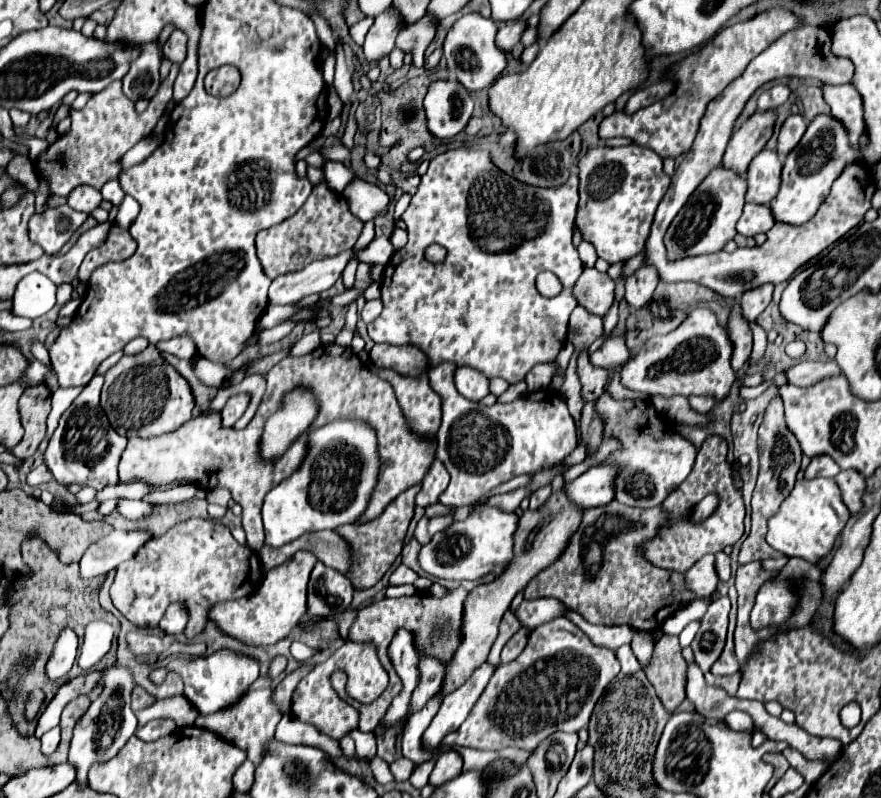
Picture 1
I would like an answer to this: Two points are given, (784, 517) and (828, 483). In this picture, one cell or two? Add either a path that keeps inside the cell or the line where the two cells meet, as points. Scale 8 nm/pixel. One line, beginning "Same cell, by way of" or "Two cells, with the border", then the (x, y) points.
Same cell, by way of (819, 497)

